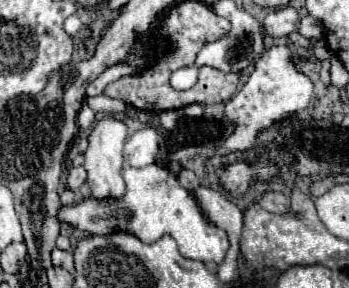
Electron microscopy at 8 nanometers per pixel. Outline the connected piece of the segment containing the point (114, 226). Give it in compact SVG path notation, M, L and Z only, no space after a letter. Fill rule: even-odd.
M149 164L145 168L131 168L123 166L123 180L127 192L121 198L85 198L79 204L61 206L57 212L57 220L65 222L81 232L89 232L91 236L111 236L115 232L127 232L137 236L141 242L151 244L163 234L171 234L179 246L179 252L185 258L199 260L199 262L215 262L221 264L227 250L229 238L225 230L217 226L209 226L195 202L195 196L185 190L177 176L171 174L167 168ZM121 216L121 222L119 222Z

